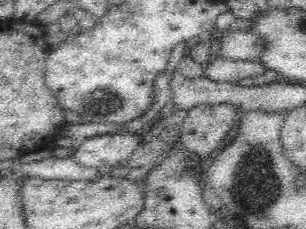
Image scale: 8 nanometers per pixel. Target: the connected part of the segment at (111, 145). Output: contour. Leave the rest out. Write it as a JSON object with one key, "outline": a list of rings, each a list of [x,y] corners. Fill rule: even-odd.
{"outline":[[[130,132],[125,135],[107,134],[90,137],[78,148],[74,148],[70,157],[84,167],[116,167],[132,155],[140,139],[141,136]]]}

